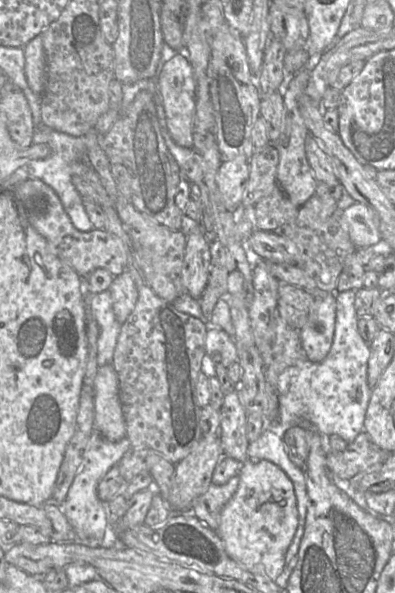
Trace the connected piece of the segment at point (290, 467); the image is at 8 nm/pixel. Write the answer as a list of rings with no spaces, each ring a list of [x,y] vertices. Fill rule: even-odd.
[[[267,424],[258,439],[249,442],[247,455],[248,459],[251,460],[268,460],[276,464],[287,474],[293,483],[298,509],[298,526],[293,540],[287,549],[285,564],[297,561],[307,513],[305,471],[289,459],[282,436],[275,433]]]

